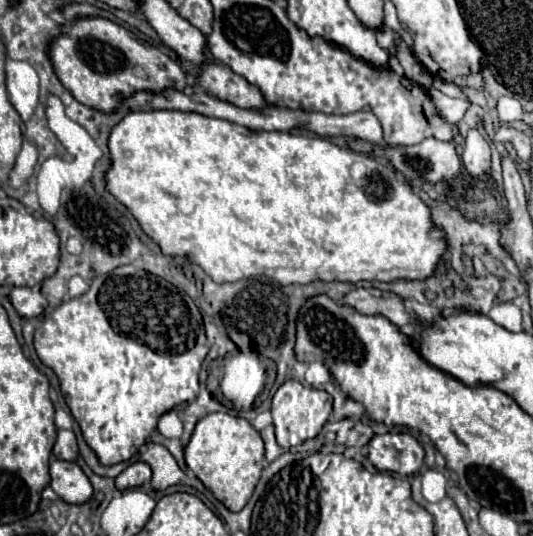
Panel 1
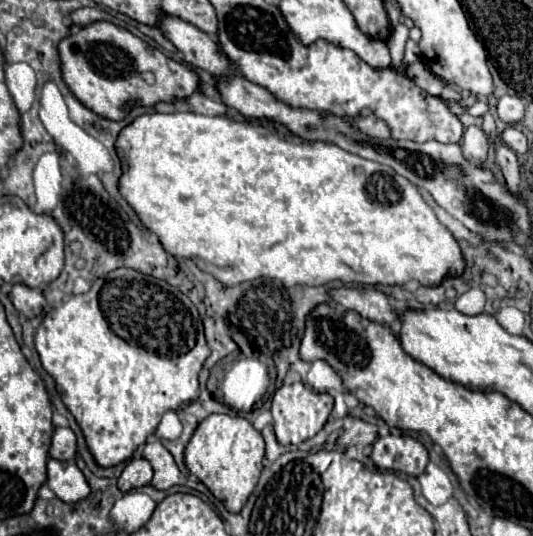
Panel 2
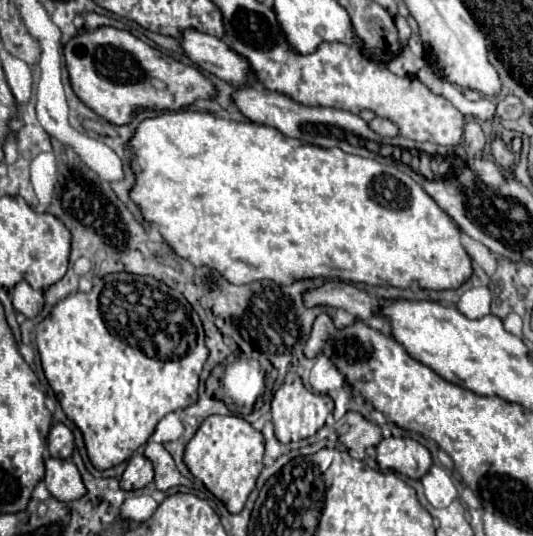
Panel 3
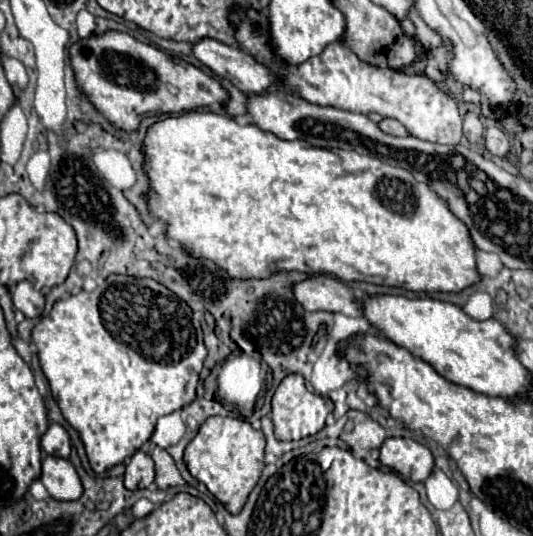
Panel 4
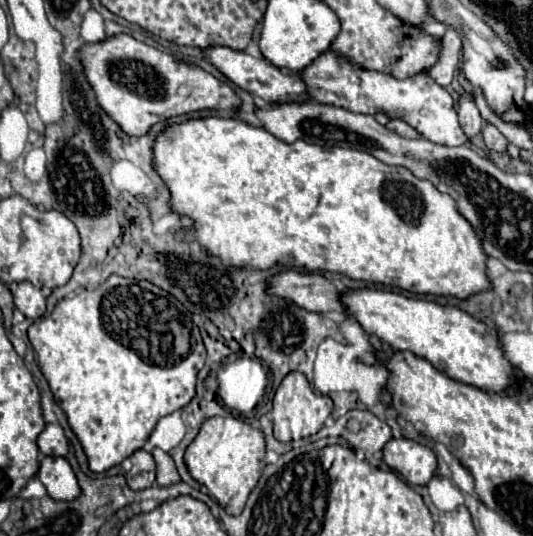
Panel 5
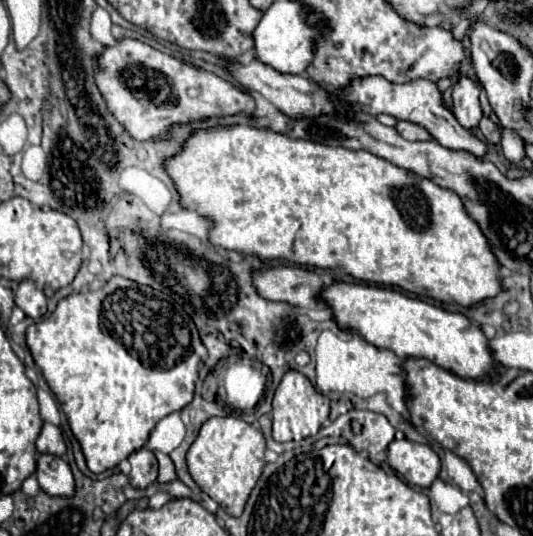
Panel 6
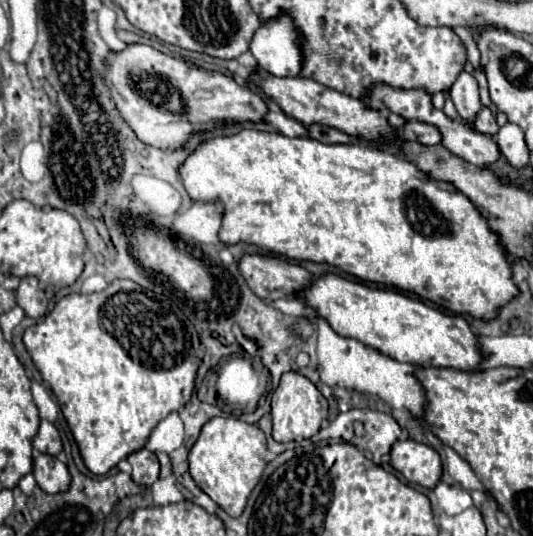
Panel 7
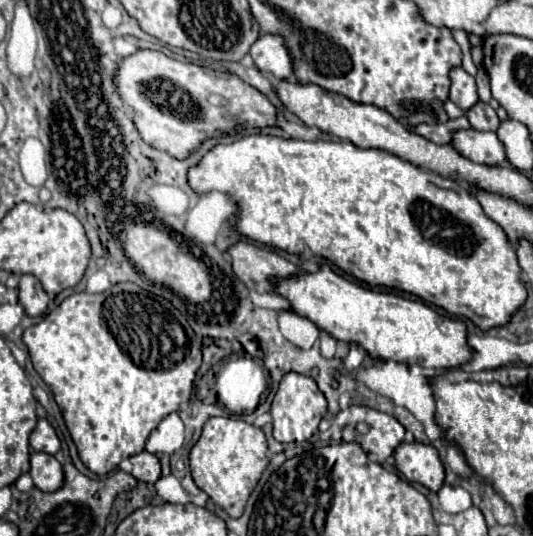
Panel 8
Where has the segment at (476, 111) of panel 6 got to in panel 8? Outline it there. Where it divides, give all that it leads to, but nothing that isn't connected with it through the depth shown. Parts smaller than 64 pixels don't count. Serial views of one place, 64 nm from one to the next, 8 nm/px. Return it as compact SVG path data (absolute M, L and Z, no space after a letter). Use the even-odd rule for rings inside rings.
M454 66L450 70L450 100L460 106L462 110L472 108L472 104L478 102L478 94L476 94L476 82L474 78L462 68L462 66Z

